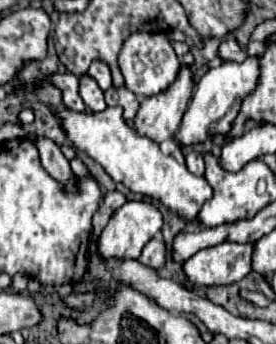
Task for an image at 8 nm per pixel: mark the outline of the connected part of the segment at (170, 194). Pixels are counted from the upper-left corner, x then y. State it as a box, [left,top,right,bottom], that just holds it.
[56,107,214,221]

